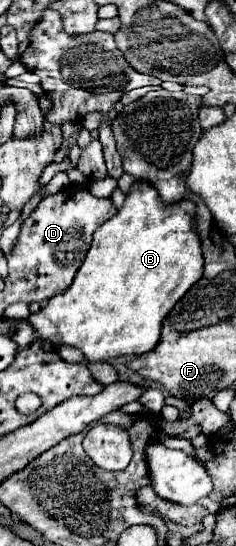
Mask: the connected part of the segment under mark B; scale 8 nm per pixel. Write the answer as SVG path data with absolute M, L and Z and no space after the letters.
M135 181L127 193L125 205L93 235L93 243L71 287L51 297L45 307L27 317L27 323L33 327L39 341L55 347L75 347L85 355L87 363L105 363L125 355L145 355L159 343L167 313L187 293L187 289L201 279L201 275L203 255L195 231L195 205L191 201L165 205L153 187Z

